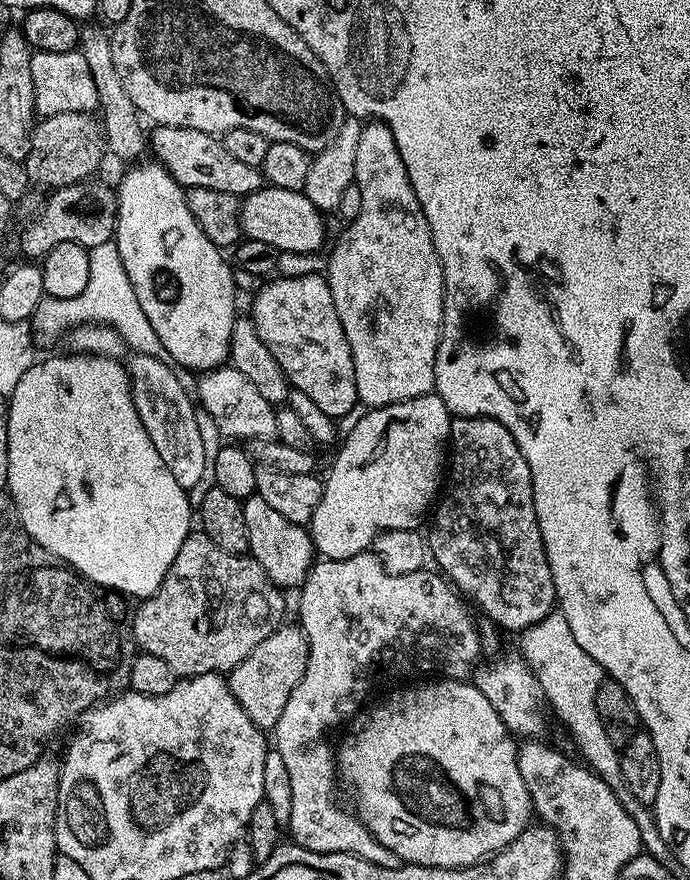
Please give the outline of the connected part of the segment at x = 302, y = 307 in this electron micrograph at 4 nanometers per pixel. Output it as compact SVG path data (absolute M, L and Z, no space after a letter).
M320 274L277 275L261 283L251 300L250 318L254 322L254 330L258 330L258 338L262 338L266 350L274 354L274 362L282 366L289 385L295 391L306 394L306 398L310 398L310 402L314 402L314 406L318 406L318 410L324 411L327 416L338 418L346 414L346 410L353 408L358 402L354 382L354 358L350 354L350 342L346 342L342 322L338 322L338 310L334 310L334 298L330 294L327 279Z

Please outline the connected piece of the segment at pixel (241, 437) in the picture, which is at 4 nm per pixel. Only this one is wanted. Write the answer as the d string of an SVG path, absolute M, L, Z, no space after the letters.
M231 366L212 368L203 373L196 384L195 395L199 407L212 419L212 424L221 432L236 442L251 442L254 440L270 440L276 436L276 408L262 394L258 394L254 382L249 382L243 374Z

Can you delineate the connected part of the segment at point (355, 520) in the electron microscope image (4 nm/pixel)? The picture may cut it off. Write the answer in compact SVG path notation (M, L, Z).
M435 394L410 398L406 402L394 402L390 406L382 406L381 408L367 409L362 422L358 422L358 426L354 426L352 433L343 437L342 443L335 449L337 452L336 457L332 460L332 469L329 470L328 476L323 477L324 493L322 494L322 502L318 502L318 510L314 510L310 525L313 549L326 560L354 558L354 554L369 551L374 538L380 532L385 532L386 530L410 530L411 528L419 529L423 520L425 523L426 517L429 515L430 509L433 507L434 501L442 488L442 469L446 464L446 445L450 440L452 422L453 417L448 411L446 402L442 402L442 398Z

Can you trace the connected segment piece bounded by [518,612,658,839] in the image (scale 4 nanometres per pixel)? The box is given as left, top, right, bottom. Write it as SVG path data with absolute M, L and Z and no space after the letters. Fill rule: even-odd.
M553 612L542 622L525 628L518 640L520 640L519 653L539 681L545 701L548 704L550 702L566 724L587 767L591 768L596 776L606 781L608 788L614 790L615 797L618 798L622 808L634 818L640 839L643 838L644 832L658 832L653 809L638 801L626 786L622 778L619 749L616 749L608 739L606 730L602 727L602 720L598 716L597 694L604 679L598 662L594 662L594 658L586 654L582 646L578 646L570 626L559 612Z

